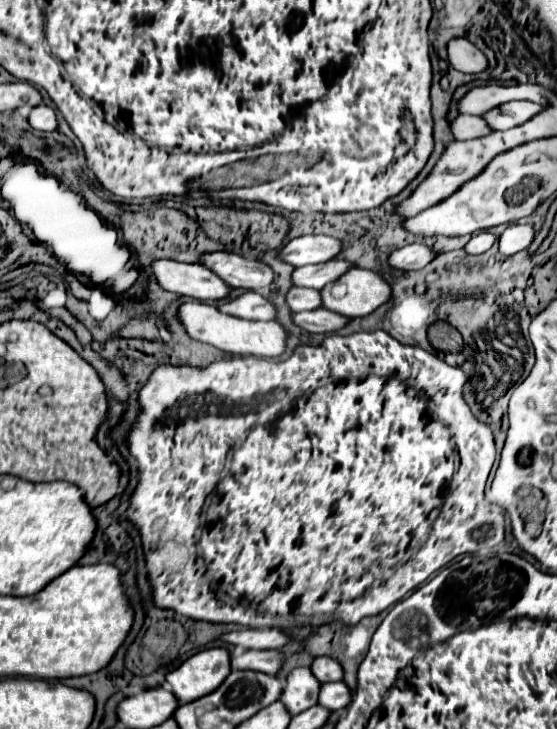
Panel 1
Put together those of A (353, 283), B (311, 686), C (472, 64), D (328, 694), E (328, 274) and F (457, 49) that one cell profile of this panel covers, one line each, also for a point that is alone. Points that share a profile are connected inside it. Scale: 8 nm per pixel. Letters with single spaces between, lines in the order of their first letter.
A
B
C F
D
E

